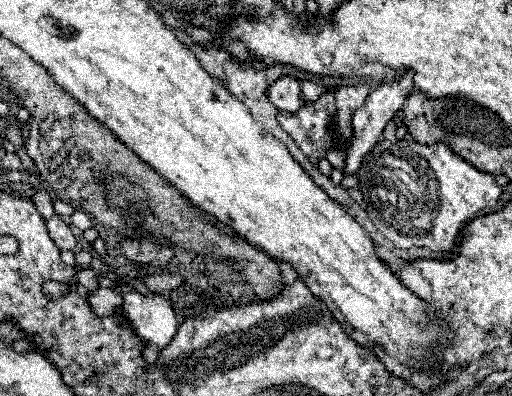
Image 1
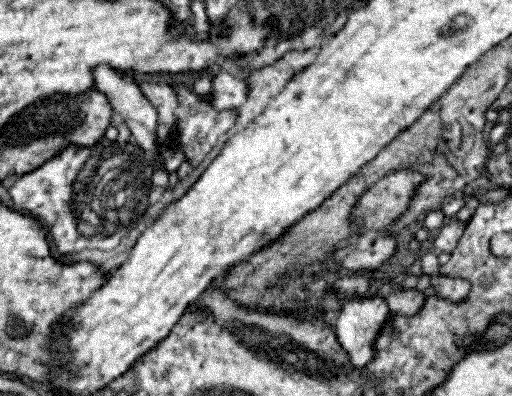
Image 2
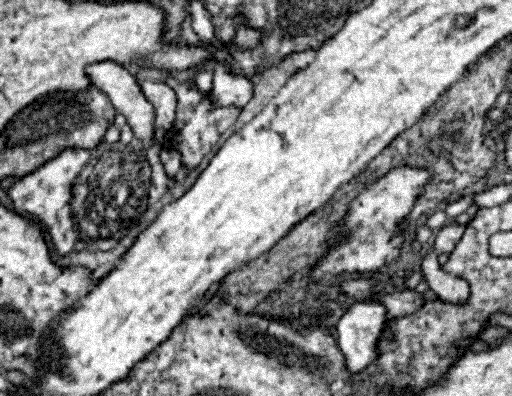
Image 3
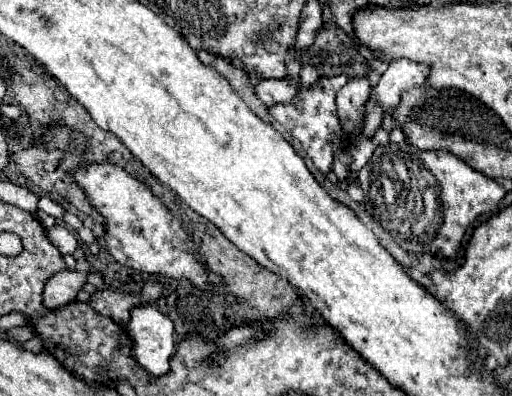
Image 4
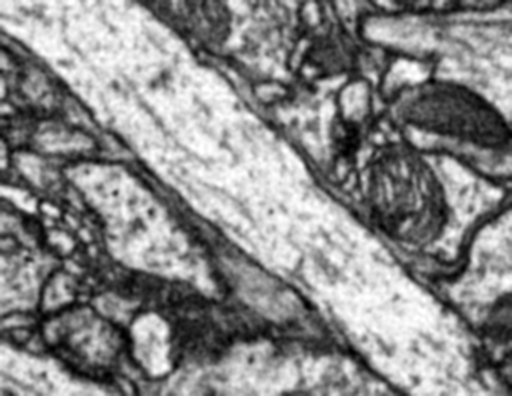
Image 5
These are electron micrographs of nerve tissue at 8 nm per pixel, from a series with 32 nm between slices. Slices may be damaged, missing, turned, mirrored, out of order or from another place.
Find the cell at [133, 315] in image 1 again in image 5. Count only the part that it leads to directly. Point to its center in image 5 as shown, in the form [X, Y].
[148, 334]

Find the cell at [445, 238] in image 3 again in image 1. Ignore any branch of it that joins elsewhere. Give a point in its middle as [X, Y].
[59, 232]

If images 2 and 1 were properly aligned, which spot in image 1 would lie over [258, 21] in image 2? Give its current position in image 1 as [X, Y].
[253, 21]

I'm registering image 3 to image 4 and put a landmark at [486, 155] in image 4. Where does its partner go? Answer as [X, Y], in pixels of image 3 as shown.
[25, 155]

